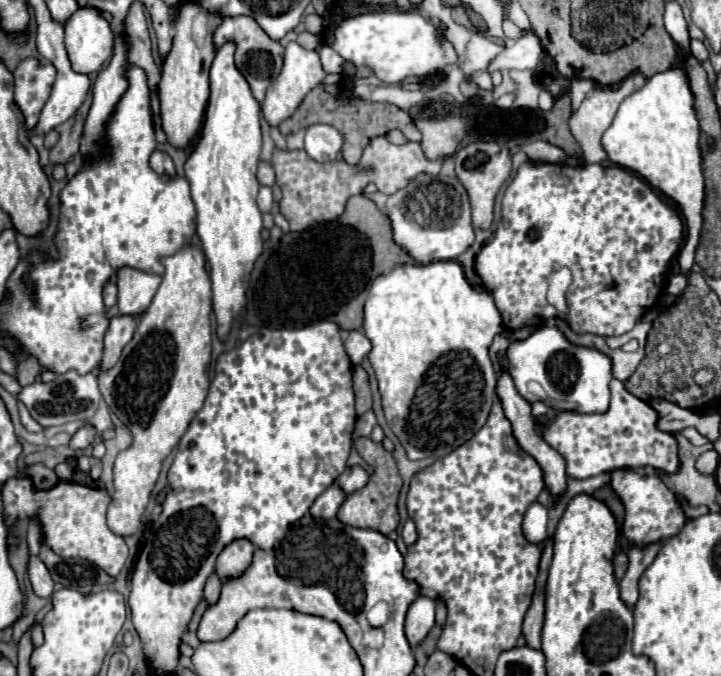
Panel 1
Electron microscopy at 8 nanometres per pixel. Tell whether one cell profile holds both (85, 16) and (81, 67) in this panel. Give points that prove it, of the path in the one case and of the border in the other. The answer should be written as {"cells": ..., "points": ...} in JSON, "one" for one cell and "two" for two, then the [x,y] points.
{"cells":"one","points":[[88,37]]}

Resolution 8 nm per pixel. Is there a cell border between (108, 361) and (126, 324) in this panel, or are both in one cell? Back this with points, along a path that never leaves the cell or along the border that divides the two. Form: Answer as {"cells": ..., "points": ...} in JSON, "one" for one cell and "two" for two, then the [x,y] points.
{"cells":"one","points":[[126,335]]}

